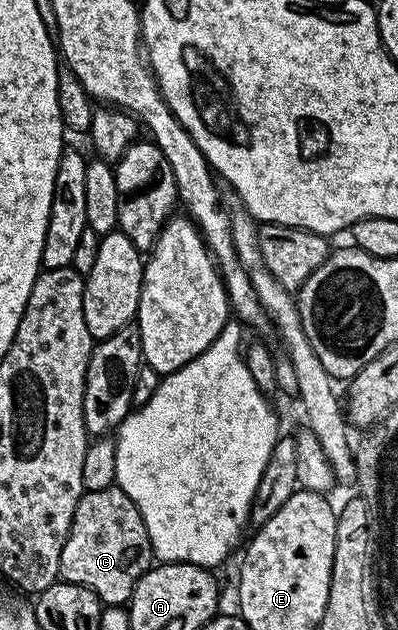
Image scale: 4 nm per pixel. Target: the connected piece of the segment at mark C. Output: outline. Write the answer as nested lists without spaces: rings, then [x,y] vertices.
[[[114,484],[102,490],[85,490],[63,544],[60,577],[86,586],[105,606],[124,607],[133,594],[135,584],[154,562],[153,545],[147,536],[143,516],[121,487]]]

